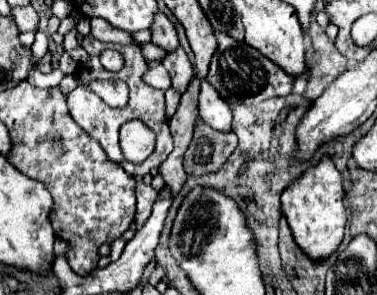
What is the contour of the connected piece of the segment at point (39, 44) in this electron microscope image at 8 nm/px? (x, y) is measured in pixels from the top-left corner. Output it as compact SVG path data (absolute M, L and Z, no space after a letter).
M36 32L36 40L32 44L32 52L34 52L34 58L40 58L42 54L48 51L49 37L42 33Z

